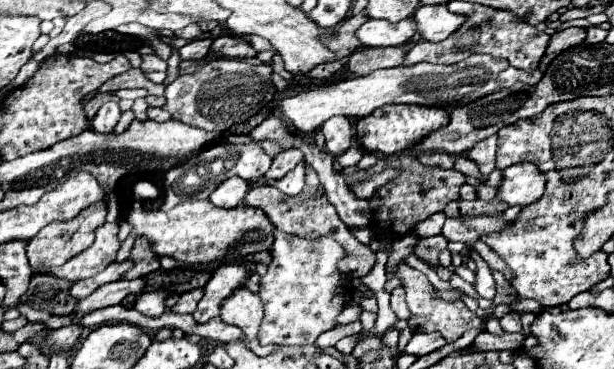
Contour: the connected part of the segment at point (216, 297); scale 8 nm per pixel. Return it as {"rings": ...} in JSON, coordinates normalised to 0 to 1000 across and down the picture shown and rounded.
{"rings":[[[373,713],[373,718],[350,729],[344,762],[331,778],[334,799],[324,816],[324,832],[318,837],[314,859],[324,875],[334,875],[347,859],[357,859],[360,821],[399,762],[402,740],[406,740],[402,713]]]}

